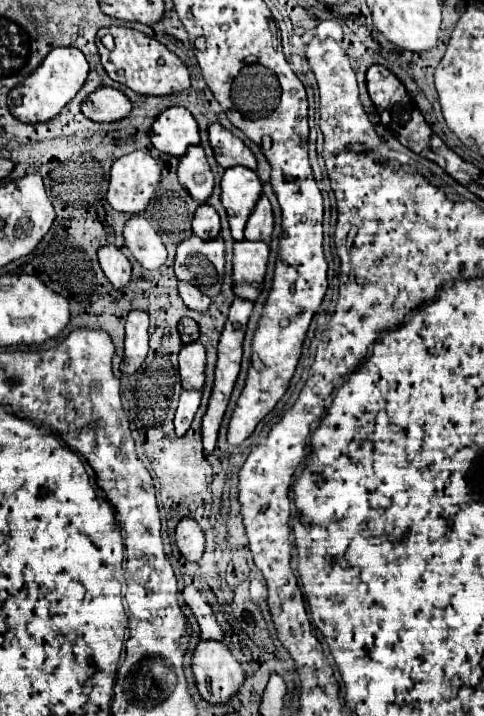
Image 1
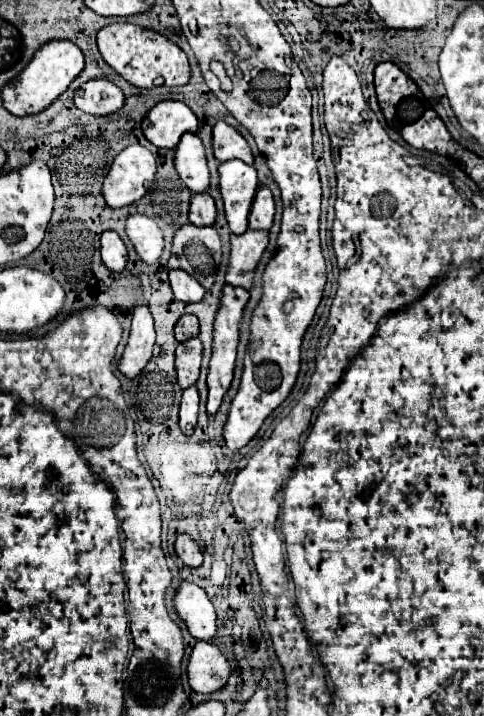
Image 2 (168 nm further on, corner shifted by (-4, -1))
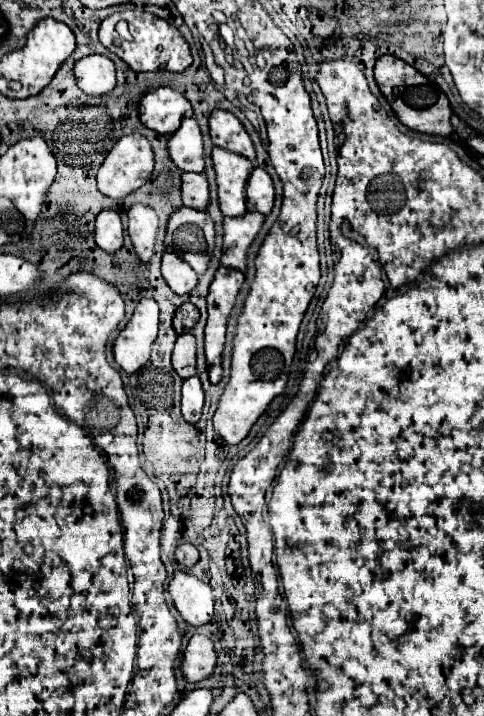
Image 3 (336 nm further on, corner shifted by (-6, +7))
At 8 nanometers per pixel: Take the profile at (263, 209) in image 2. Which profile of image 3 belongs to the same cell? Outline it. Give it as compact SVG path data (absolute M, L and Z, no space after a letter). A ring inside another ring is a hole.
M253 168L247 180L247 192L245 192L249 212L261 212L269 214L273 208L273 182L271 176L263 168Z

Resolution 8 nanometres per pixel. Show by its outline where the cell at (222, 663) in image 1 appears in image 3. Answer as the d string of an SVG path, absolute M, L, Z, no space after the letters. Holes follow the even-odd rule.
M193 634L181 660L181 672L187 682L201 682L211 676L215 660L217 656L213 650L213 642L203 634Z

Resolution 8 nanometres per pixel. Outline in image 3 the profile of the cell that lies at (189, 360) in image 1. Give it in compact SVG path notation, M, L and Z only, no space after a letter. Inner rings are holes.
M181 334L173 350L173 368L181 378L195 376L195 338L191 334Z

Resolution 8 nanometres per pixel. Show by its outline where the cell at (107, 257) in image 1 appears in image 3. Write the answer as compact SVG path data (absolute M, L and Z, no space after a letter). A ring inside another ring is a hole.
M101 210L95 218L95 242L105 252L117 252L123 246L121 218L115 210Z

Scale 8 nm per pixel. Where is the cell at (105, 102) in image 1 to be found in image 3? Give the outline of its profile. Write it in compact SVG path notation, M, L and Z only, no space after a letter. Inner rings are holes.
M89 54L75 62L77 86L87 94L107 94L115 88L115 66L105 54Z

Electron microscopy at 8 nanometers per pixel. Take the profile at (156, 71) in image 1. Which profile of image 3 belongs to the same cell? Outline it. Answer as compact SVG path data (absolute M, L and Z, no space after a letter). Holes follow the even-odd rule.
M123 10L107 16L101 26L99 26L99 42L115 52L121 60L125 60L135 72L153 72L153 70L169 70L169 72L183 72L185 68L191 66L191 50L185 38L179 34L175 26L165 22L163 18L157 18L151 12L143 10ZM119 20L129 22L129 32L131 32L131 42L123 40L115 26Z

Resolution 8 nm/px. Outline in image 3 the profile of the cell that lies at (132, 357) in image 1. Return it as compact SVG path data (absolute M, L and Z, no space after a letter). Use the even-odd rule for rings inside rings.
M143 298L127 326L117 334L113 342L115 362L127 372L137 372L151 354L151 344L157 338L159 326L159 306L153 298Z

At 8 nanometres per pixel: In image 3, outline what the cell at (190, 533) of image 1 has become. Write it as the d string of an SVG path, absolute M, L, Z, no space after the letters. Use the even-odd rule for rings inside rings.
M181 544L177 546L175 550L175 562L183 568L183 570L189 570L191 566L195 566L199 560L199 552L193 544Z

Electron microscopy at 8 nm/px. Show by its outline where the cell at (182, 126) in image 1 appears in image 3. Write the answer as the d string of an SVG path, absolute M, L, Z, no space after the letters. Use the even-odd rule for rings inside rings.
M173 88L149 90L139 102L141 122L157 134L173 134L185 116L193 116L191 104Z

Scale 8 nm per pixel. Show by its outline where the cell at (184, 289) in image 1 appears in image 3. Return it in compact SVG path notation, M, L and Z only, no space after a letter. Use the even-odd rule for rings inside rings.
M165 252L163 254L161 274L163 274L165 282L169 284L169 288L175 294L187 294L187 292L191 292L197 286L197 272L193 272L189 268L189 264L185 264L173 252Z

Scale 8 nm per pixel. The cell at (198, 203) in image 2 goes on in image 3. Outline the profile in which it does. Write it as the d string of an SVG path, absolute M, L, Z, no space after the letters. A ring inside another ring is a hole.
M183 172L181 174L181 196L183 204L189 208L201 208L209 204L209 186L205 174L193 174L193 172Z

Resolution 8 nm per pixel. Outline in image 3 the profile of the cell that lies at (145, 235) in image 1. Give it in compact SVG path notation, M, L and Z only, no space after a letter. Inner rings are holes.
M133 204L127 212L127 232L135 246L135 252L143 264L147 264L153 256L153 244L157 236L157 214L153 208L143 204Z

